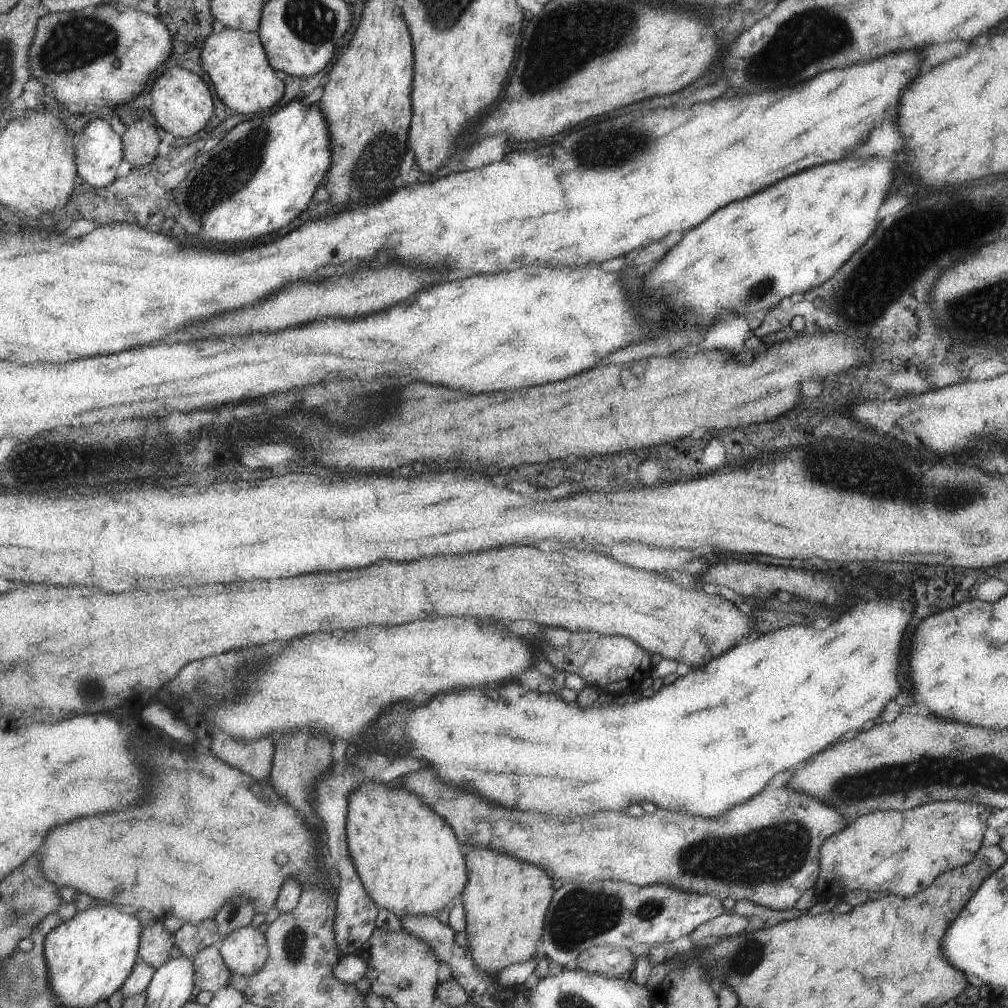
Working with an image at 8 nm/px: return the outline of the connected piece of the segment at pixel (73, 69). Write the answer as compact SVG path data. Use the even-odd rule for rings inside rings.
M105 4L105 6L91 6L81 12L61 12L61 14L45 12L31 48L31 68L33 78L39 78L39 82L45 84L47 92L53 94L67 108L75 104L117 108L137 100L145 92L145 84L149 82L151 74L171 56L171 52L173 52L173 36L161 18L149 16L135 8L125 10L123 4Z

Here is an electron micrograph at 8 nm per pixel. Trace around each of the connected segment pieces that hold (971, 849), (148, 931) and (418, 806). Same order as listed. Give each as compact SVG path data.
M931 802L919 808L911 808L905 812L871 812L867 816L859 816L847 828L835 832L821 846L821 870L817 884L813 886L817 902L825 902L829 898L839 898L845 890L863 890L863 892L891 892L895 896L911 896L933 886L935 878L941 872L961 868L969 864L975 854L981 850L987 820L995 810L989 806L979 806L973 802Z
M161 918L147 924L141 944L141 960L149 962L153 968L161 968L171 960L171 950L175 944L175 932L169 932Z
M365 782L355 790L349 804L349 846L363 878L367 892L379 904L379 908L393 910L399 916L437 916L441 908L449 904L457 894L463 894L471 878L467 866L465 844L459 840L455 828L443 818L423 796L409 788L391 788L383 782Z

